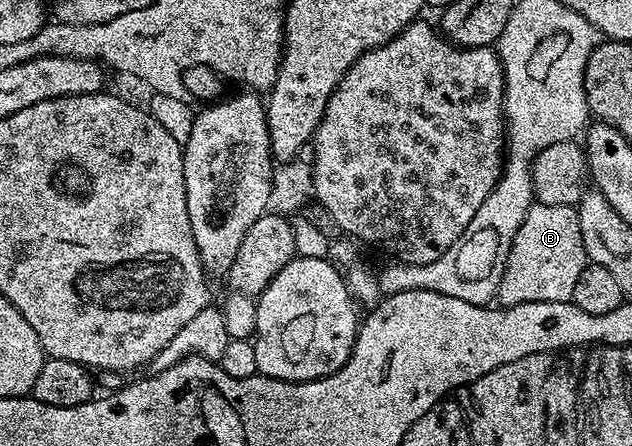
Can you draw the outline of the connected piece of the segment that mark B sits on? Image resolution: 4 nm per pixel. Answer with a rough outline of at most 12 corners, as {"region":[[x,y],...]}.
{"region":[[535,202],[498,307],[569,303],[588,260],[574,207]]}

